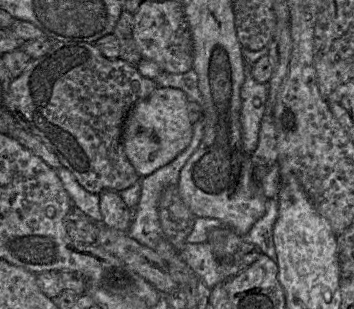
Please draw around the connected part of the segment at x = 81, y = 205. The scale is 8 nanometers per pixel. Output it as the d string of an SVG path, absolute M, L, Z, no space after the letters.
M61 166L56 172L74 204L73 210L79 210L91 219L103 223L99 194L85 190L66 167Z

